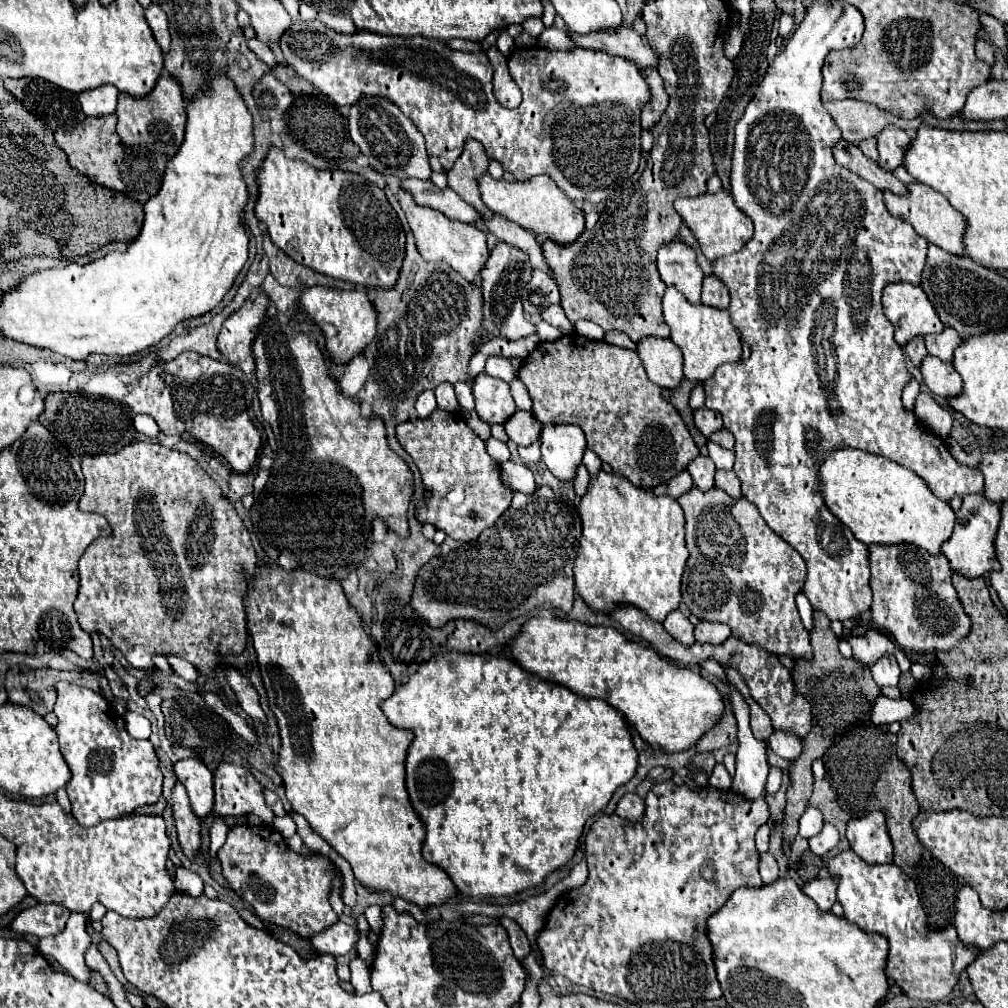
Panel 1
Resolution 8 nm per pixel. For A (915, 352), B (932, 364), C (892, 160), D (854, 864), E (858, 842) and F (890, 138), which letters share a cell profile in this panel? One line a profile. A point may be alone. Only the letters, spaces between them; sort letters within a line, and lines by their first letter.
A
B
C F
D
E

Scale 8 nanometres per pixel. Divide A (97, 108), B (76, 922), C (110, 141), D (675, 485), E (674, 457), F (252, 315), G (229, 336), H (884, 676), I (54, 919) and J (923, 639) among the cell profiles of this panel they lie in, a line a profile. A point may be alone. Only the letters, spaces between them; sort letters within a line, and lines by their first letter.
A
B
C
D
E
F G
H
I
J

